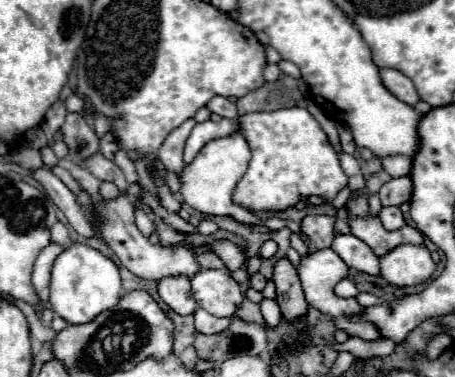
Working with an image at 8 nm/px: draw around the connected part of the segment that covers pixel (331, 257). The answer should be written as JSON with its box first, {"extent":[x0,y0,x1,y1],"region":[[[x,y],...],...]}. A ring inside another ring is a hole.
{"extent":[297,248,381,340],"region":[[[323,248],[323,250],[319,250],[319,252],[313,252],[313,254],[305,256],[305,258],[301,258],[301,262],[299,262],[299,266],[297,266],[297,272],[299,272],[299,280],[301,280],[301,284],[303,284],[305,298],[307,298],[307,302],[309,302],[313,308],[317,308],[319,312],[331,316],[331,318],[335,320],[337,328],[349,332],[349,336],[357,336],[357,338],[363,338],[363,340],[379,340],[381,336],[379,336],[379,332],[377,332],[377,328],[375,328],[373,324],[367,324],[367,322],[353,322],[353,320],[349,318],[349,316],[353,316],[353,314],[363,312],[363,308],[357,304],[357,300],[355,300],[355,298],[339,298],[339,296],[335,296],[335,292],[333,292],[333,286],[343,278],[347,278],[349,271],[349,266],[343,262],[343,258],[341,258],[335,250],[331,250],[331,248]]]}

